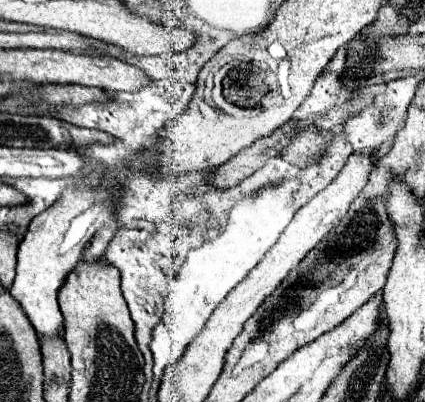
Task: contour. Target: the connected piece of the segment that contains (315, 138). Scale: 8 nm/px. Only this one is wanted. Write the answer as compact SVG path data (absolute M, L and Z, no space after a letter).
M302 129L292 139L292 143L288 145L288 149L284 149L282 159L286 159L292 165L298 165L298 167L316 165L320 161L320 157L326 155L332 139L334 139L334 135L330 131Z

